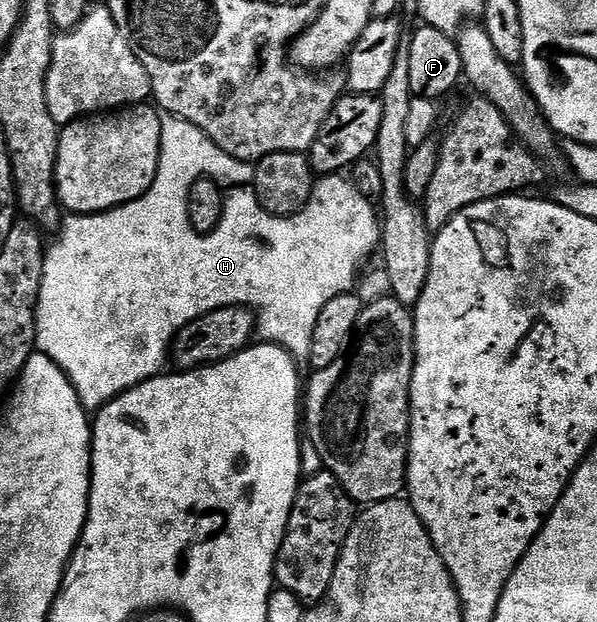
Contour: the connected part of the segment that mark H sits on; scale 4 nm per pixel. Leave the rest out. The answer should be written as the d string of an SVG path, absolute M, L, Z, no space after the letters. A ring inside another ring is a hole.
M161 111L160 117L161 156L157 166L157 176L149 186L149 192L146 195L139 196L135 201L123 204L122 207L114 207L112 211L103 211L95 215L70 214L69 220L66 218L60 224L59 230L56 232L56 234L58 233L57 240L54 243L52 240L48 244L45 253L43 281L41 282L39 301L37 302L36 350L42 355L51 357L51 361L55 361L55 365L59 365L59 369L63 369L63 373L71 381L74 389L77 390L77 396L81 398L81 404L85 406L86 412L89 413L100 411L105 404L110 403L123 392L129 391L136 383L142 383L153 378L154 375L162 374L164 367L161 366L164 365L165 359L167 363L167 356L170 354L173 339L177 336L177 333L182 331L191 321L195 321L220 307L253 308L254 312L259 313L260 338L264 342L275 343L288 351L298 364L308 364L311 357L311 337L315 333L315 321L319 321L319 313L323 313L323 305L327 305L327 301L331 301L331 297L344 295L354 290L359 272L362 270L361 262L376 247L378 250L383 239L383 223L379 218L379 211L374 200L363 197L363 193L359 193L359 189L355 189L353 182L340 174L318 178L314 182L313 196L309 198L309 204L298 215L292 217L272 215L264 211L263 208L253 205L250 206L251 209L246 215L239 216L237 220L232 219L232 214L226 213L215 230L210 231L207 235L201 235L189 223L187 201L189 200L191 185L195 185L195 181L204 178L218 181L226 181L225 179L245 179L245 181L249 181L253 178L254 164L239 161L235 157L231 157L231 153L223 153L223 149L219 149L219 145L215 145L215 141L211 141L202 131L195 129L195 125L191 125L166 111Z

